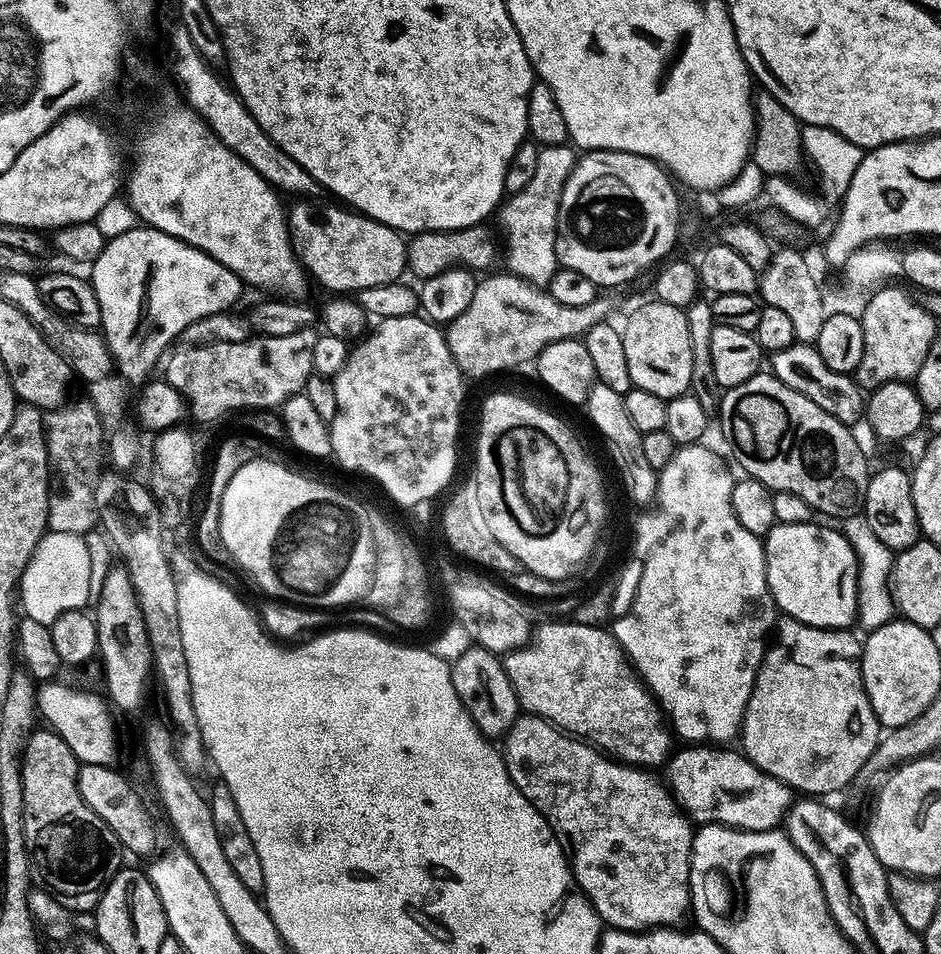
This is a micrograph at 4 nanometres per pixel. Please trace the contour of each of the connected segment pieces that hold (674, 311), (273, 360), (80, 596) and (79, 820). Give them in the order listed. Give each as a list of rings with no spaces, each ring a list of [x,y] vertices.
[[[655,298],[649,304],[640,304],[622,324],[622,346],[626,350],[626,363],[630,370],[633,388],[650,390],[650,394],[658,394],[658,398],[672,400],[676,396],[685,395],[692,386],[694,370],[694,354],[690,351],[690,326],[686,326],[686,314],[683,308],[670,306]]]
[[[307,328],[298,330],[298,334],[256,334],[242,342],[189,343],[188,348],[177,347],[167,357],[168,365],[166,360],[162,376],[185,396],[190,403],[191,415],[193,412],[200,420],[216,420],[235,408],[276,410],[292,396],[301,395],[307,380],[314,375],[312,363],[316,337],[317,333]]]
[[[48,531],[40,539],[20,579],[18,600],[29,620],[51,626],[61,614],[85,609],[94,592],[94,562],[84,536]]]
[[[51,730],[33,731],[24,744],[20,757],[20,777],[22,778],[22,798],[24,799],[24,837],[30,849],[30,855],[35,871],[44,879],[43,887],[59,898],[66,909],[76,912],[91,913],[104,887],[112,877],[120,871],[125,863],[126,849],[120,839],[110,830],[94,810],[82,798],[78,790],[78,774],[80,761],[62,742],[57,732]]]

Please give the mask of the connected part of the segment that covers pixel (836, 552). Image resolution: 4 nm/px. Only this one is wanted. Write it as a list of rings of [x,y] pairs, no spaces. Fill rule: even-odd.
[[[775,524],[763,537],[766,578],[777,609],[815,628],[851,629],[857,623],[860,566],[843,531],[811,524]]]

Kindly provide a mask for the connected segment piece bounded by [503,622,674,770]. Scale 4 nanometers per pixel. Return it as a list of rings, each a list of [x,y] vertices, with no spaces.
[[[575,622],[544,624],[531,633],[527,644],[507,653],[503,661],[527,715],[541,716],[611,759],[645,770],[659,769],[673,751],[674,736],[656,697],[630,671],[624,651],[607,627]]]

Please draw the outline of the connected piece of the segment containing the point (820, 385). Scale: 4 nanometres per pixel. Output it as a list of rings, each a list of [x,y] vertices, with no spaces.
[[[799,342],[791,344],[785,353],[771,353],[770,360],[772,360],[771,375],[777,376],[786,386],[798,390],[798,394],[806,394],[810,402],[822,406],[826,414],[838,418],[843,424],[855,425],[855,420],[865,415],[866,396],[865,393],[860,393],[861,385],[847,372],[830,370],[830,366],[822,362],[822,354],[818,354],[818,350],[812,344]]]

